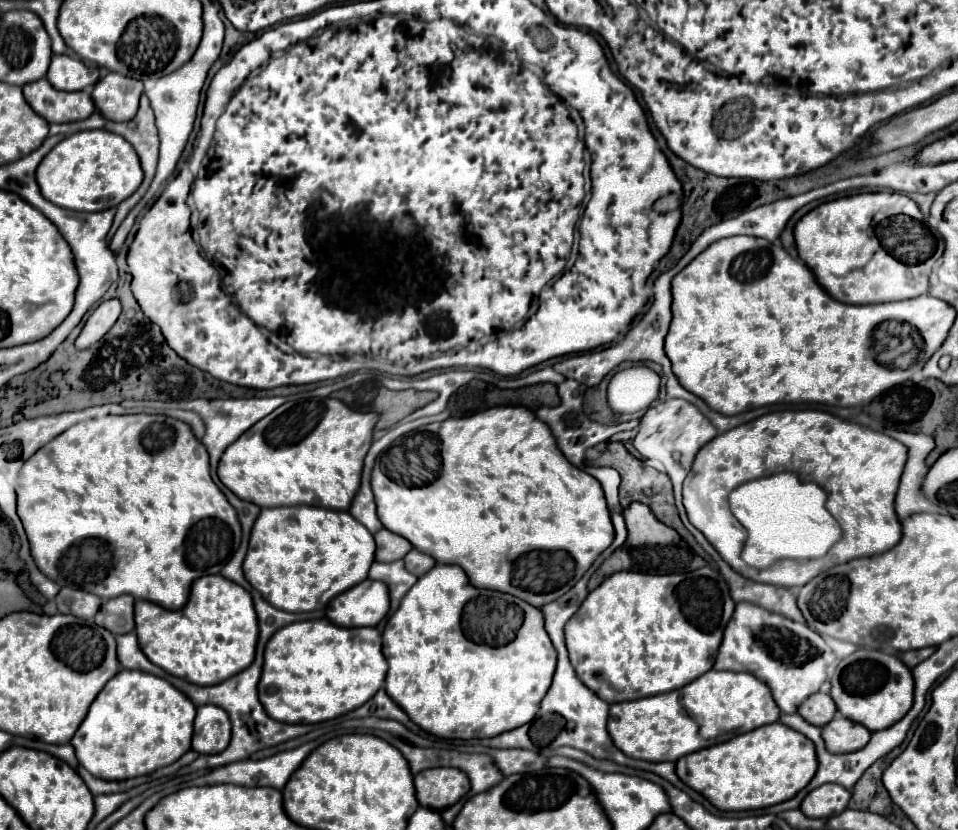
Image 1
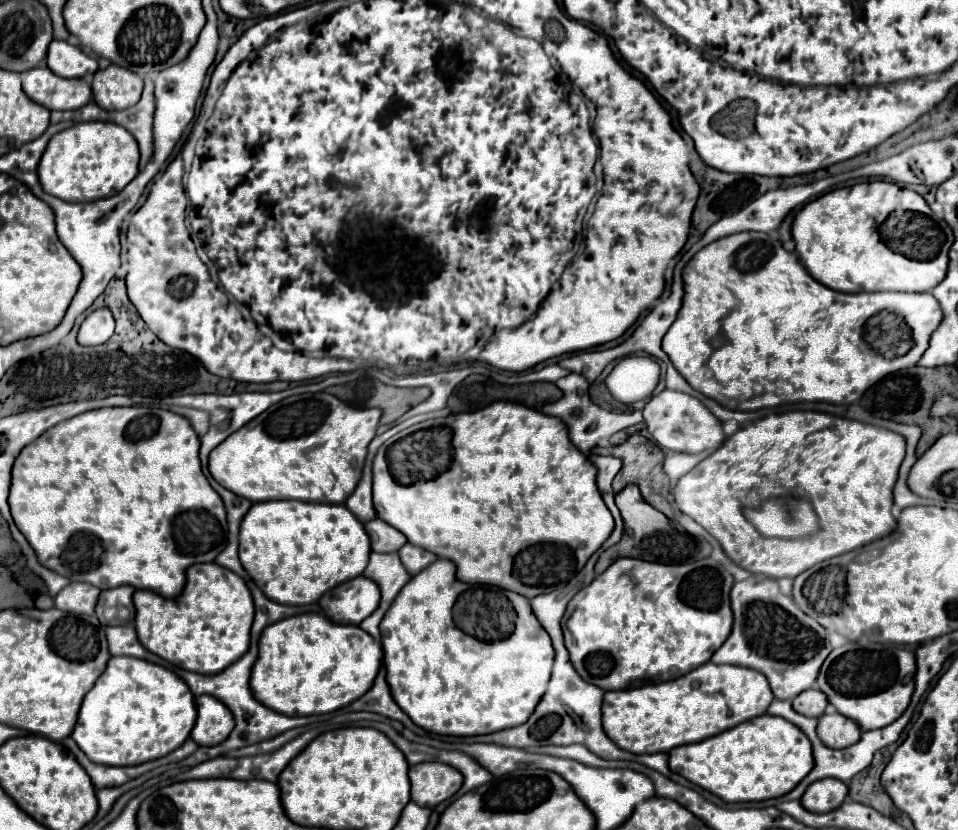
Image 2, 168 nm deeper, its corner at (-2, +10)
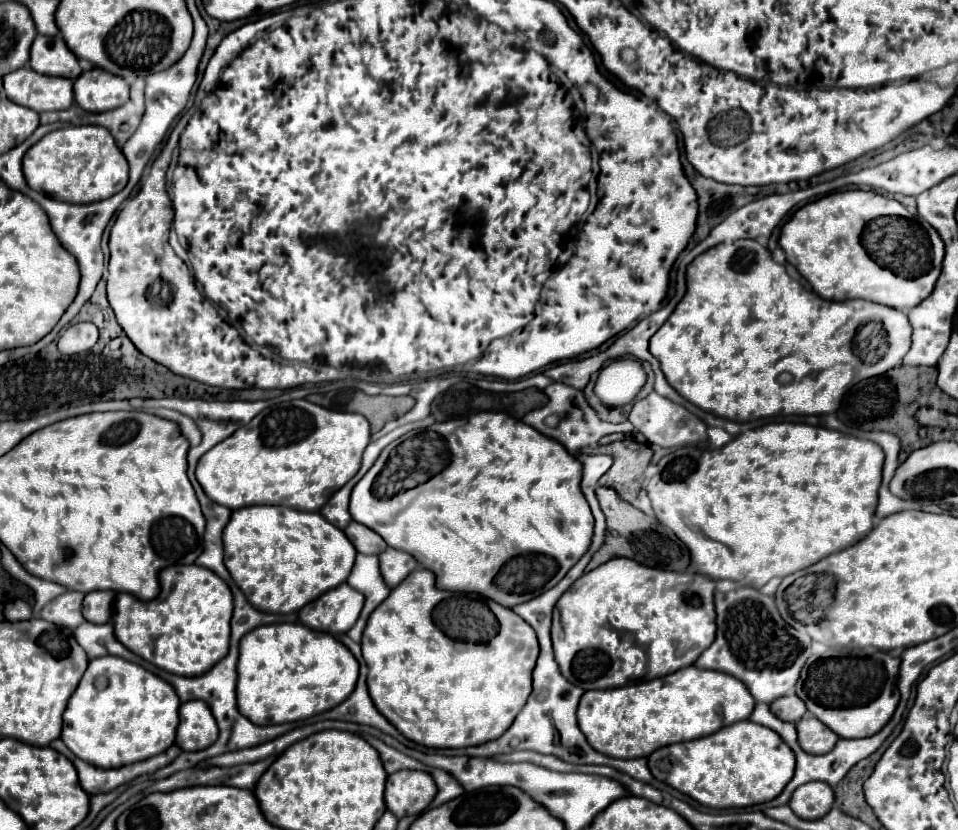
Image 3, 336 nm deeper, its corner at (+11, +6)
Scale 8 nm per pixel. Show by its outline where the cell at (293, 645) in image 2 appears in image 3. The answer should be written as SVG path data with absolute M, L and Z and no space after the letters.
M269 624L247 632L239 642L237 706L253 724L299 722L335 708L353 692L359 664L335 636L303 624Z

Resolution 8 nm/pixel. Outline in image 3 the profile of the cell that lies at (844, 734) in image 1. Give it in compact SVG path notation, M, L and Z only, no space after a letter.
M801 718L797 724L797 742L799 746L809 754L825 754L833 748L833 744L839 740L839 736L829 730L825 724L811 718Z

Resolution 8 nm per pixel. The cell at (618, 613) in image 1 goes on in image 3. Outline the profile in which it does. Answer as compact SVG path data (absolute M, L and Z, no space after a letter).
M613 558L583 574L553 610L553 650L561 674L583 690L655 680L691 666L715 640L715 580Z

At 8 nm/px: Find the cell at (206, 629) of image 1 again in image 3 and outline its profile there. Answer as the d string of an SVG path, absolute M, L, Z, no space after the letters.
M179 564L161 570L159 584L161 592L153 600L117 594L113 612L115 636L125 648L167 672L201 676L201 672L213 668L229 650L229 622L233 614L231 590L215 572L197 564Z

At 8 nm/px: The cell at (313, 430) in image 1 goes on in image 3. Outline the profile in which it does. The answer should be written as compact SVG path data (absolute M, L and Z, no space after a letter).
M291 400L265 408L245 428L239 428L225 444L217 444L213 452L207 452L197 464L197 482L205 494L229 508L245 508L255 504L277 504L295 510L319 512L321 506L349 482L361 468L363 450L369 444L369 422L361 414L337 412L307 400Z

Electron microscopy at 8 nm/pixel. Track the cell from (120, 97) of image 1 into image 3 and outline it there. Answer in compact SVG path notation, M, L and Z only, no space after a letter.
M103 68L83 72L73 90L77 104L87 112L107 112L129 100L129 84Z

